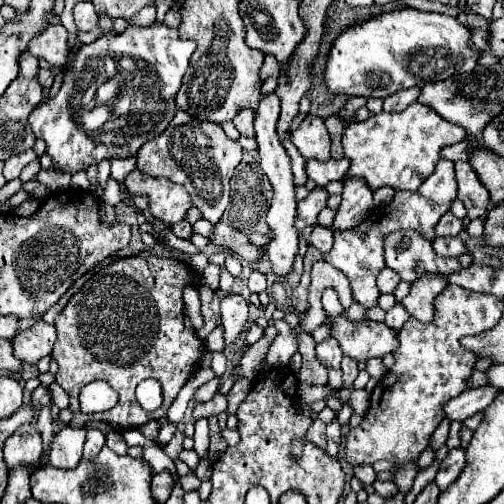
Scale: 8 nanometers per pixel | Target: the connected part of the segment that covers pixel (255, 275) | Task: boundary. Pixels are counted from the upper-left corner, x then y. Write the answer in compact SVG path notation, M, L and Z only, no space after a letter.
M253 270L251 272L251 276L249 276L249 290L251 292L263 292L267 288L267 280L265 280L265 276L261 274L261 272L257 272L257 270Z

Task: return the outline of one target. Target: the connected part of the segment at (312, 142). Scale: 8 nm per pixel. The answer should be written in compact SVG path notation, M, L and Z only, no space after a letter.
M307 116L303 124L291 134L291 142L297 146L297 150L307 158L307 160L329 160L329 134L323 124L323 118L319 116Z

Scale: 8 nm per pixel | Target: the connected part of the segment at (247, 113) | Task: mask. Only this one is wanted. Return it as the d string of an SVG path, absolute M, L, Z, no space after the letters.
M239 110L237 116L233 118L233 126L243 134L243 136L249 136L253 138L255 136L255 130L253 130L253 120L255 120L255 112L253 110Z

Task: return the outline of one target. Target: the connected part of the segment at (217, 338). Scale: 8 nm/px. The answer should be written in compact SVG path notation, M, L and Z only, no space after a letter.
M221 324L207 336L205 344L207 344L207 348L209 348L211 352L223 352L225 340L223 340L223 326L221 326Z

